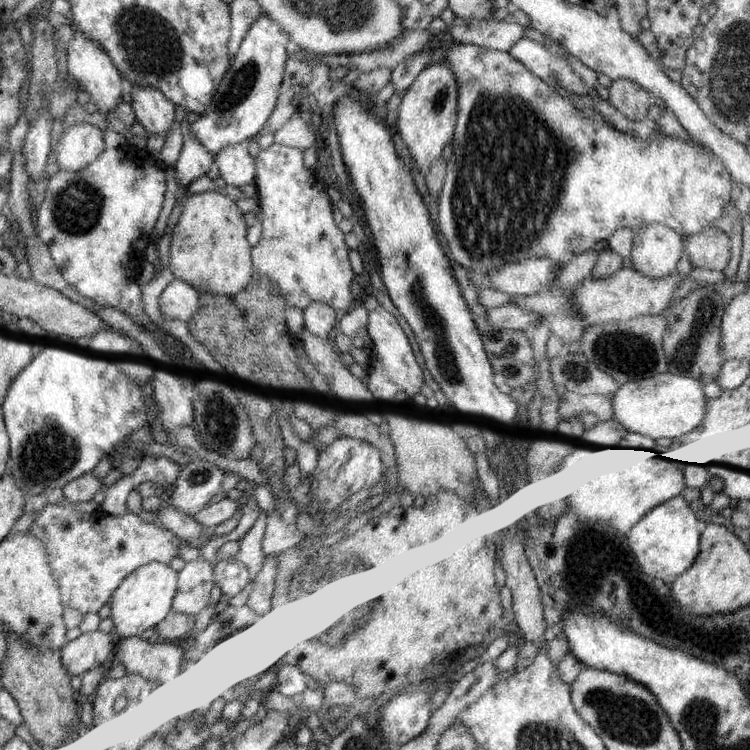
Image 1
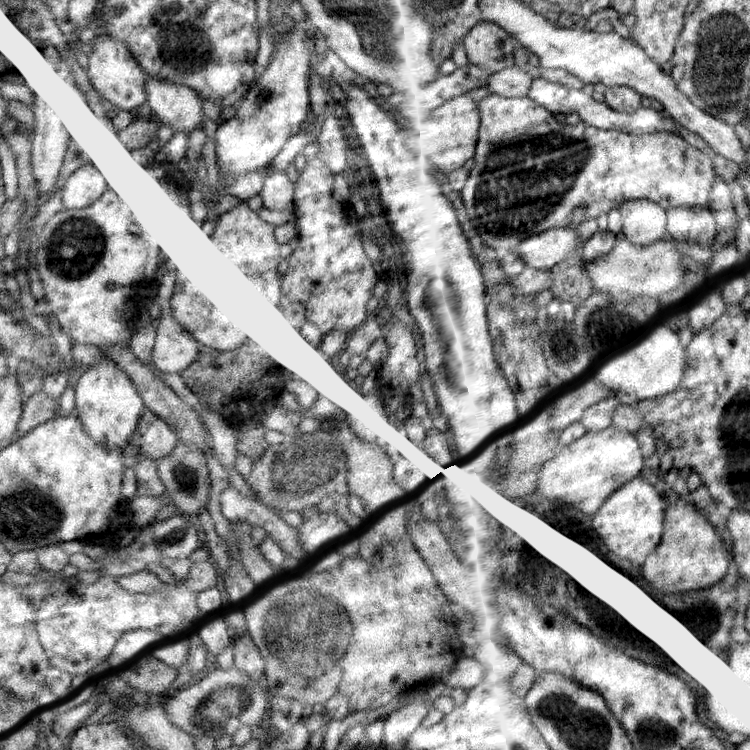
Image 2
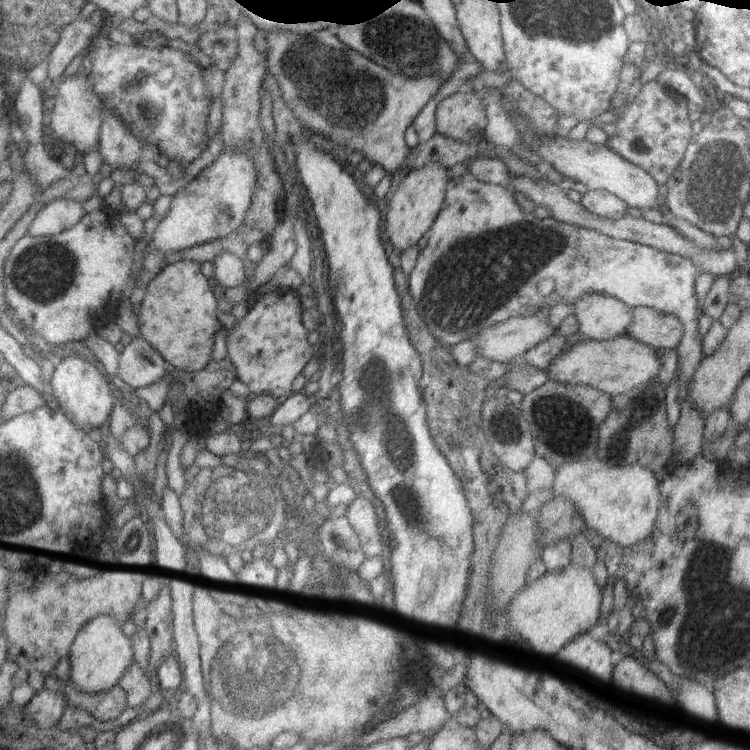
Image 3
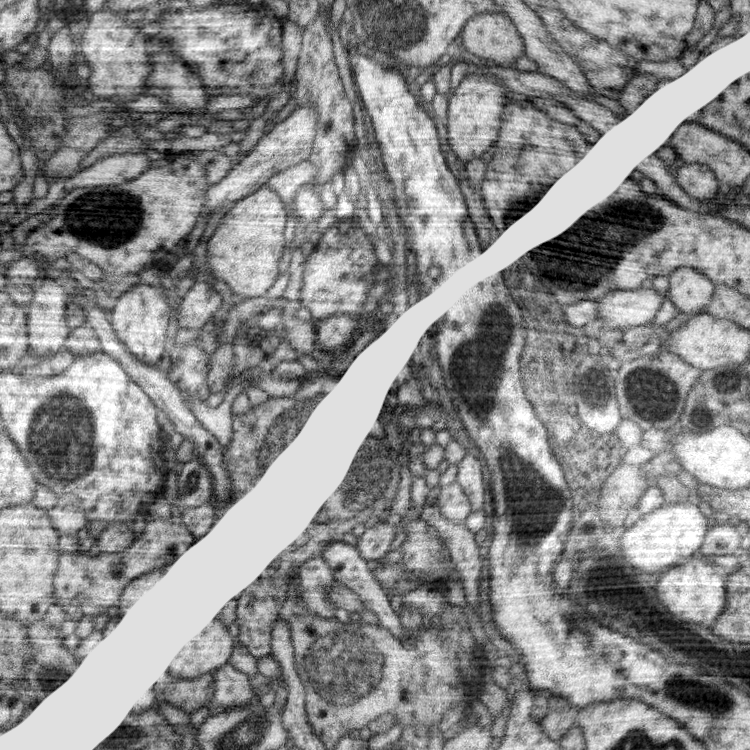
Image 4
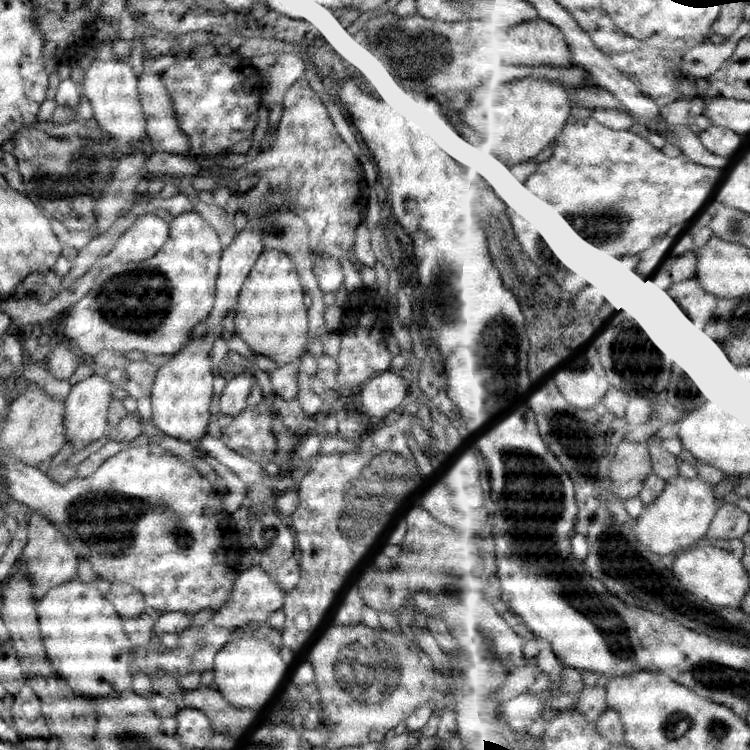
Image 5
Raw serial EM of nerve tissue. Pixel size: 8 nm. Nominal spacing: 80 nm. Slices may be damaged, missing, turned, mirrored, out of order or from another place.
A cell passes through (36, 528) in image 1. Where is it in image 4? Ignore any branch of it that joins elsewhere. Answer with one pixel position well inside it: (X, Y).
(87, 586)

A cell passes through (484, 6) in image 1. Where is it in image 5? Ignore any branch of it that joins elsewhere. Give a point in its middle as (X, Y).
(540, 44)

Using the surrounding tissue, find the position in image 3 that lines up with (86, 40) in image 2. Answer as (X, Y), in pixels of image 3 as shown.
(55, 93)

